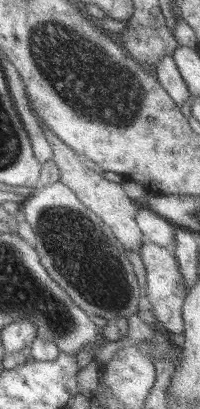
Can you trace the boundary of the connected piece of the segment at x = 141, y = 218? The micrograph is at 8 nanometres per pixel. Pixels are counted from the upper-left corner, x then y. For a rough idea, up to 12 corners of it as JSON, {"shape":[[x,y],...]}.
{"shape":[[140,203],[135,213],[147,241],[173,248],[175,228]]}

